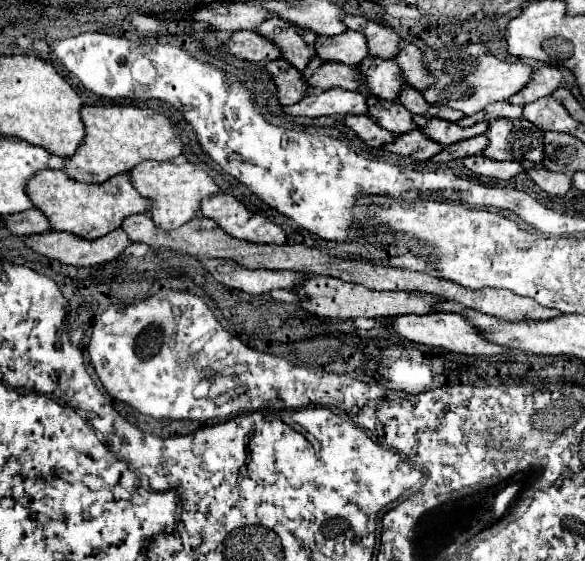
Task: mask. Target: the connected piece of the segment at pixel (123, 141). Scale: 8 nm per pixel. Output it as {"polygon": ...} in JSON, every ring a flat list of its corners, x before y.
{"polygon":[[82,106,80,118,86,136,80,148,64,158,64,172,78,182,100,184,116,174,124,174,144,160,166,162,182,154,182,142,176,126,154,110,136,110,136,106]]}

